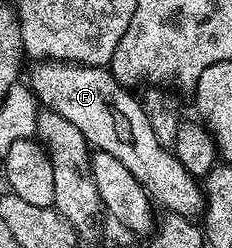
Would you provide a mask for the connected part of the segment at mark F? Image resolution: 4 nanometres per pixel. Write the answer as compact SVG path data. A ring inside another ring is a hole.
M41 60L32 65L32 68L31 65L29 68L29 76L31 72L29 87L35 99L44 109L61 114L61 118L65 118L65 122L73 122L73 126L77 126L77 130L81 130L81 134L87 139L88 145L92 149L105 154L113 154L113 158L117 158L117 162L122 162L128 168L129 174L133 174L133 178L137 178L137 182L141 182L148 197L158 207L159 204L163 207L161 209L164 213L183 215L192 221L202 217L205 201L200 181L191 176L189 170L185 170L185 166L181 166L181 162L172 151L160 144L151 125L148 109L135 97L136 93L132 89L119 84L115 75L103 66L69 64L65 60Z

